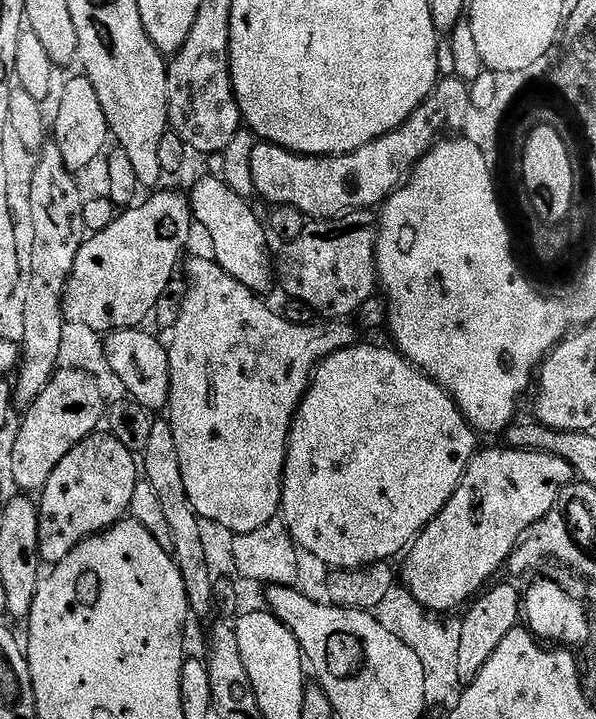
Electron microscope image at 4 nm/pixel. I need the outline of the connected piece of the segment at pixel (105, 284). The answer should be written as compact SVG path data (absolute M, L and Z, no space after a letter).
M156 190L151 193L152 196L148 201L137 203L135 206L129 207L127 210L113 219L110 226L106 226L106 230L101 232L93 232L85 239L84 244L78 250L78 258L74 258L74 270L68 279L68 285L64 291L64 319L69 324L82 323L88 326L90 330L99 334L107 334L110 332L117 332L123 328L138 328L145 322L144 319L151 317L156 310L156 303L162 297L162 292L166 290L167 284L170 283L177 275L176 267L180 264L180 255L184 252L184 247L188 244L188 239L192 236L192 228L194 229L194 221L192 218L192 206L187 195L184 196L180 192L160 192Z

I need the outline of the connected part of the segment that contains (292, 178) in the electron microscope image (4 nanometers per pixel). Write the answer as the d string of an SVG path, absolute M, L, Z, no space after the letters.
M441 79L418 110L402 122L402 126L342 156L301 156L276 144L257 143L254 158L250 158L256 196L269 200L272 206L294 206L305 218L316 222L334 220L346 212L375 209L412 175L416 163L441 137L459 133L456 131L467 122L468 114L473 111L468 90L469 85L463 80Z

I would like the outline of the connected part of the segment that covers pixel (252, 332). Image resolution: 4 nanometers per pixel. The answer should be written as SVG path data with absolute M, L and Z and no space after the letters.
M196 256L188 264L181 316L170 331L172 344L167 345L170 398L166 419L174 430L190 506L194 506L201 521L217 524L236 536L245 536L281 515L284 463L292 419L308 393L312 373L327 356L353 347L358 340L358 329L347 319L305 325L290 322L277 309L275 312L267 308L257 293L230 278L215 260L204 256Z

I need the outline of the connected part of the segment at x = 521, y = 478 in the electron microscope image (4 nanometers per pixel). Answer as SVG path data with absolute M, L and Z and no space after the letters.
M502 446L477 451L450 502L412 541L403 557L403 587L431 612L452 614L465 603L464 608L487 580L507 565L525 532L557 507L556 499L573 483L570 462L549 452L522 450L522 472L508 468L506 458L496 454L502 454Z

